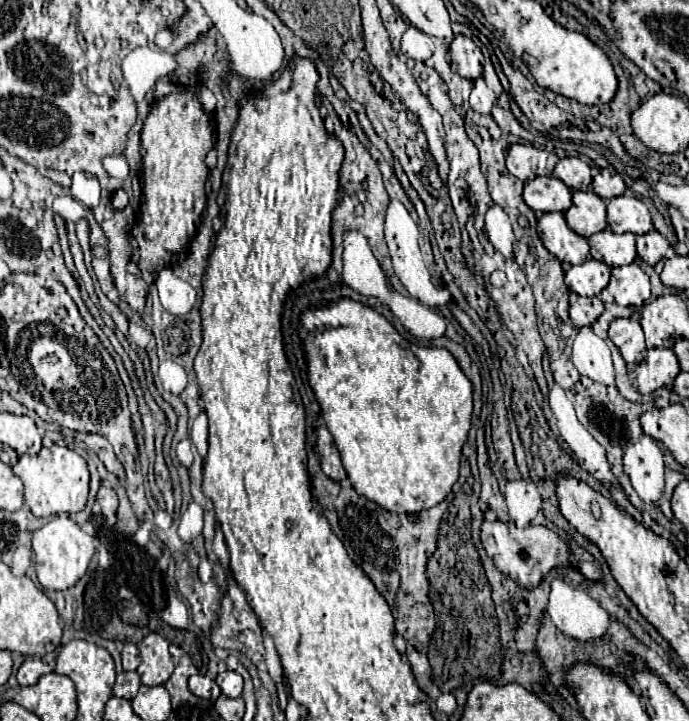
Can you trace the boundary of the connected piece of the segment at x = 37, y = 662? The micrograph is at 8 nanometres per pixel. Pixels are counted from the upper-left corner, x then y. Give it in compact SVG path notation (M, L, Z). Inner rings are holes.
M25 659L17 671L19 685L35 685L43 675L47 675L51 667L41 659Z

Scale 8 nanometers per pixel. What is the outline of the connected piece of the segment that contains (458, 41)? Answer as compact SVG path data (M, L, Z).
M457 35L450 44L449 55L451 69L457 75L473 81L483 73L483 53L469 37Z

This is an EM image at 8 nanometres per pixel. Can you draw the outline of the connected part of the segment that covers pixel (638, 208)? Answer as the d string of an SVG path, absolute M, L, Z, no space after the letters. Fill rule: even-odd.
M633 195L613 197L607 205L607 223L613 233L645 235L653 229L647 205Z

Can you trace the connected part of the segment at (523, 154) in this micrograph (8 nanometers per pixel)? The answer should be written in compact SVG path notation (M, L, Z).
M511 145L507 153L507 169L521 181L531 181L539 175L553 175L555 163L559 157L555 153L547 153L533 145Z

